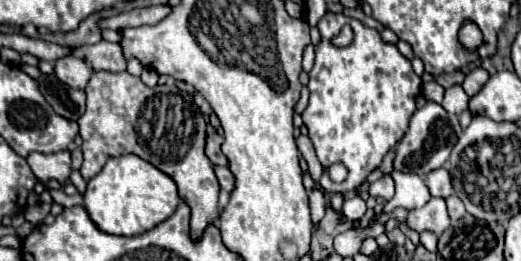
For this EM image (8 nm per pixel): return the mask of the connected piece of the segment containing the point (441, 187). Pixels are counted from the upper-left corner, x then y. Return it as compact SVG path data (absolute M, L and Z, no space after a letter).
M445 168L431 170L427 174L427 186L429 186L431 196L439 196L439 198L447 198L453 192L453 188L451 188L451 176L449 176L449 172Z

